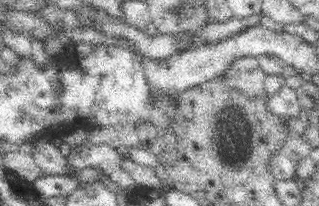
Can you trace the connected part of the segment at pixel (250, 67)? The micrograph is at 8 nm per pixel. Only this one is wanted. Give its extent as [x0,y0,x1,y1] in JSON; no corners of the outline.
[226,57,266,95]

